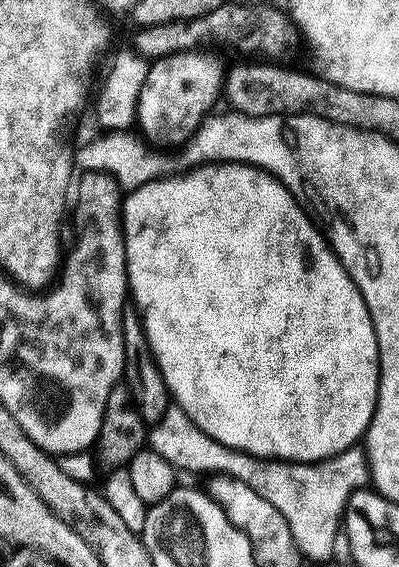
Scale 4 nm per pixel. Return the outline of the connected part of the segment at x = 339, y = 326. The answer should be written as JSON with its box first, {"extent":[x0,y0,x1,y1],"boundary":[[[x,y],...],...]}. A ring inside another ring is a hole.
{"extent":[121,161,379,461],"boundary":[[[214,161],[208,165],[199,165],[188,169],[186,173],[175,173],[172,177],[161,177],[158,181],[147,183],[143,187],[132,190],[124,198],[121,207],[121,228],[125,235],[125,262],[129,272],[129,293],[131,301],[139,314],[141,328],[145,339],[149,344],[149,351],[165,380],[165,386],[169,389],[169,396],[175,402],[176,408],[182,409],[192,419],[193,424],[207,434],[211,439],[218,441],[220,445],[226,445],[229,449],[238,449],[240,453],[250,453],[252,457],[268,457],[279,461],[322,461],[328,457],[334,457],[345,449],[354,448],[364,438],[365,430],[369,427],[369,420],[373,418],[373,408],[377,402],[377,384],[379,383],[379,351],[375,339],[375,327],[371,323],[371,315],[367,311],[367,303],[363,303],[363,295],[359,287],[351,279],[351,275],[343,267],[343,263],[333,252],[329,242],[325,240],[324,232],[315,224],[302,205],[294,199],[282,181],[277,180],[272,173],[266,173],[264,169],[256,165],[247,165],[244,161]]]}

